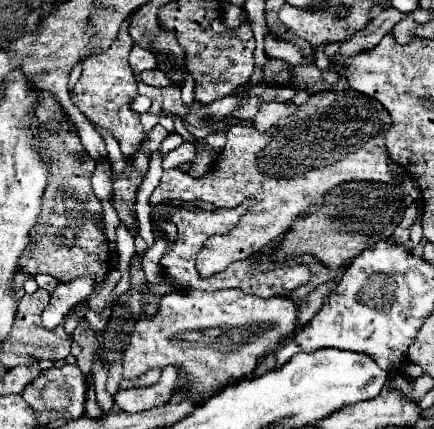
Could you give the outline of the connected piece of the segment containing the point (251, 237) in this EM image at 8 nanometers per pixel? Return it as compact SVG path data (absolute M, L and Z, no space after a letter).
M355 89L345 91L321 91L313 93L307 103L301 105L301 111L297 115L291 115L287 119L279 119L271 131L259 133L251 127L231 127L227 133L227 143L223 147L223 155L215 161L215 165L209 169L209 173L203 179L193 179L189 173L183 173L181 169L169 169L163 173L161 183L151 195L151 207L157 207L161 201L213 201L215 207L237 207L243 199L251 197L255 199L255 205L241 217L235 229L231 229L227 235L211 237L203 245L203 249L197 255L197 271L201 277L211 277L219 271L223 271L229 263L237 259L245 259L265 245L279 241L281 235L285 235L295 219L303 217L309 207L319 205L323 201L323 195L331 191L331 187L337 187L345 181L383 181L391 183L395 181L393 167L387 149L385 149L385 131L391 127L391 117L387 115L387 109L377 99L371 99L369 95L363 95Z

